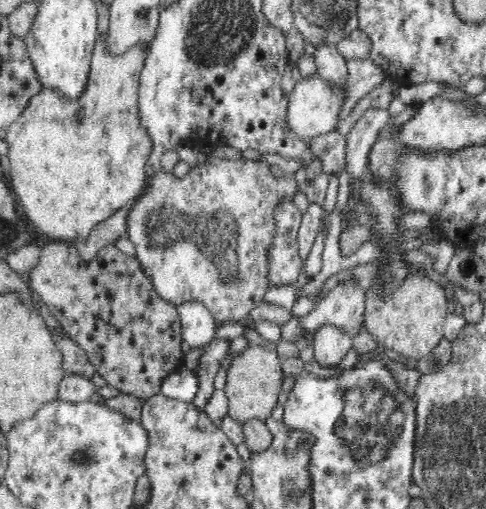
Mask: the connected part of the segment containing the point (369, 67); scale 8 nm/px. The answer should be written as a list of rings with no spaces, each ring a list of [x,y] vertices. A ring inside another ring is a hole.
[[[355,60],[346,61],[349,102],[341,108],[342,114],[339,121],[345,120],[350,116],[354,106],[362,101],[374,88],[384,84],[389,79],[388,76],[376,64],[370,60]]]

